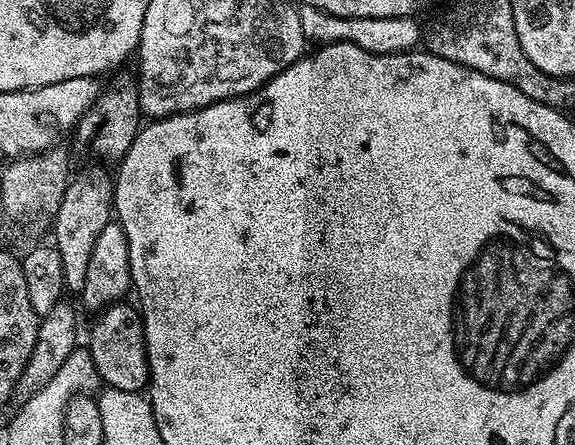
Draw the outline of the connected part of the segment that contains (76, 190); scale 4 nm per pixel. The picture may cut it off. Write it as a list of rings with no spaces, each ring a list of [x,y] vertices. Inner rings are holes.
[[[93,169],[90,173],[81,173],[70,180],[65,188],[59,211],[51,222],[52,244],[59,253],[63,263],[63,285],[73,295],[80,294],[83,283],[87,279],[87,263],[91,261],[91,251],[95,249],[95,239],[99,231],[111,223],[113,211],[113,181],[101,169]]]

